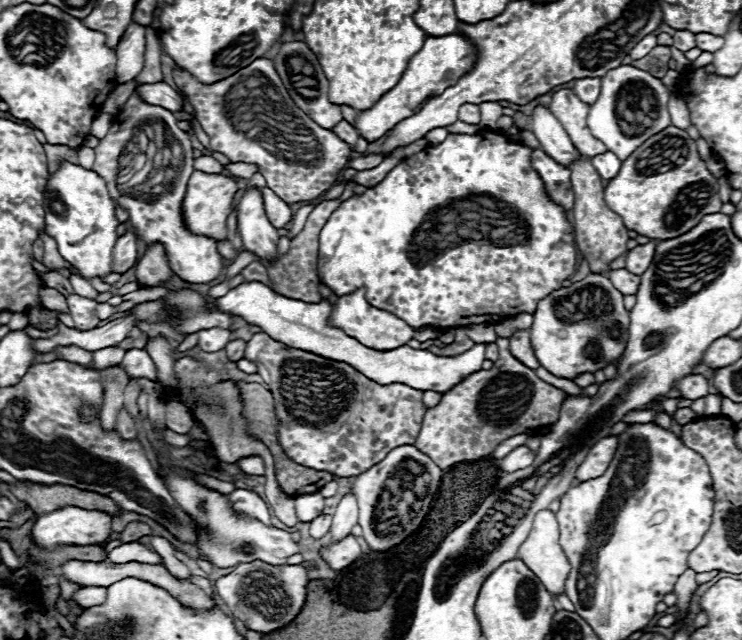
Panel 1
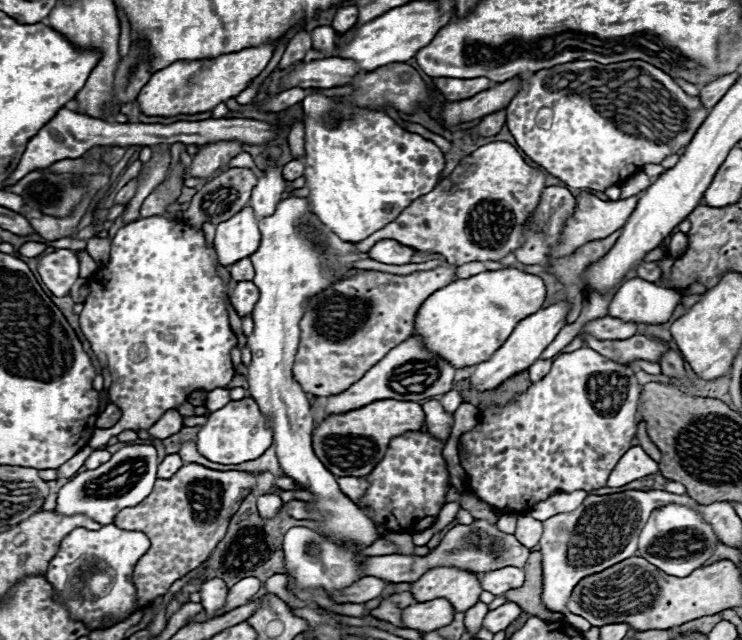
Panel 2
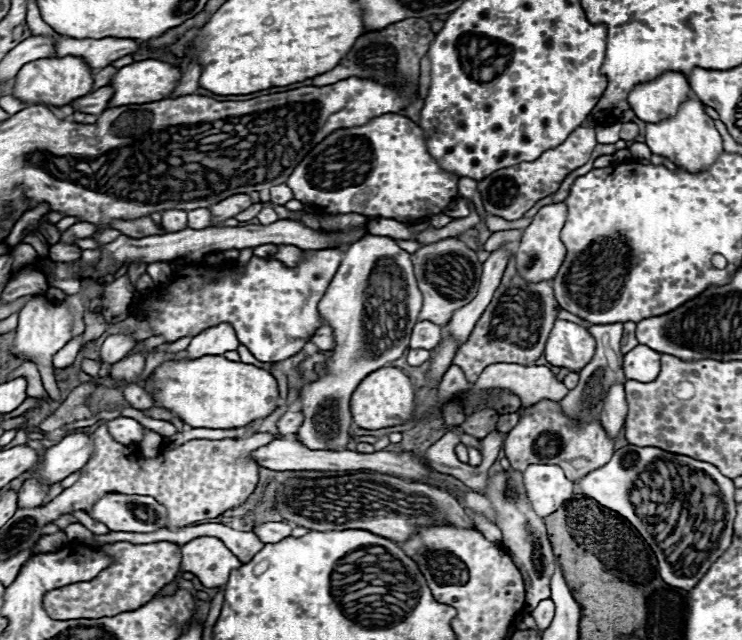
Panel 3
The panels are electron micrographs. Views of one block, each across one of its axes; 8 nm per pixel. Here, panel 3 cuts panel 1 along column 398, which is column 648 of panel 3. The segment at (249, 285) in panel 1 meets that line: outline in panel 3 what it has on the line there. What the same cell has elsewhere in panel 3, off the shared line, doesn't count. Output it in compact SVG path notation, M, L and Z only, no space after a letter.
M638 344L634 350L624 354L622 370L628 380L654 382L660 372L660 354L656 350L650 350L648 346Z

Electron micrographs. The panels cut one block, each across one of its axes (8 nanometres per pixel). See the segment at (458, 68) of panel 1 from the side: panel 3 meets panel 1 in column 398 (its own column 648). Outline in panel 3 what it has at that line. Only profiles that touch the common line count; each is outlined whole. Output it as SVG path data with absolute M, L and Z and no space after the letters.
M666 72L654 82L642 82L628 94L628 104L644 122L672 118L678 106L690 96L688 80L682 72Z

